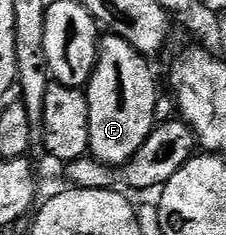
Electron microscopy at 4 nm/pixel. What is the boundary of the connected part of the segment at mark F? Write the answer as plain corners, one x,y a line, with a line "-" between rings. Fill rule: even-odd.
108,32
100,39
100,51
92,77
88,79
86,93
90,108
91,157
107,166
123,167
142,148
157,125
156,78
148,67
149,59
139,54
124,38

